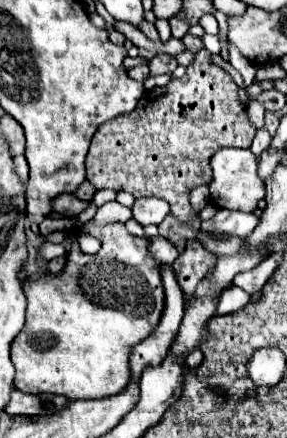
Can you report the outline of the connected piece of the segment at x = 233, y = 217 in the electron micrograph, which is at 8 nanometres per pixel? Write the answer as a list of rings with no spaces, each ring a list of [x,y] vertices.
[[[218,209],[218,213],[212,219],[202,221],[200,229],[208,233],[232,233],[232,235],[248,237],[258,223],[260,223],[260,217],[254,213]]]

